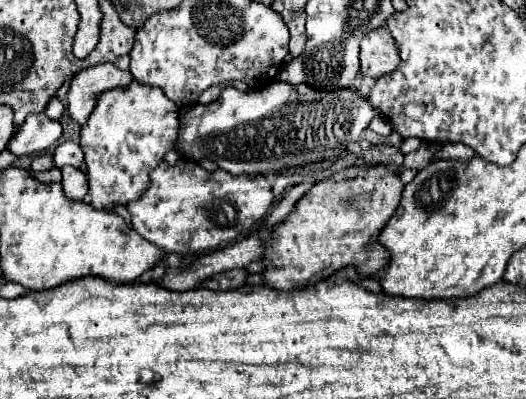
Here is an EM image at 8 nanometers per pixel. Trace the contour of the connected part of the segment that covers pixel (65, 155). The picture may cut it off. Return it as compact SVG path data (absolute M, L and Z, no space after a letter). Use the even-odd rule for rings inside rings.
M63 142L55 150L55 160L57 160L57 168L63 168L67 164L79 168L83 166L83 150L75 142Z

